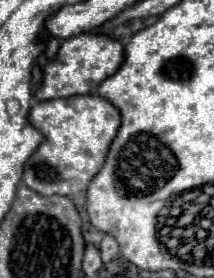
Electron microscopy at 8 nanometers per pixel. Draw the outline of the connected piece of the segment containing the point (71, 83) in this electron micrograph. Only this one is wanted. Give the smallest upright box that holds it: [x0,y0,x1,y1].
[34,33,124,101]

